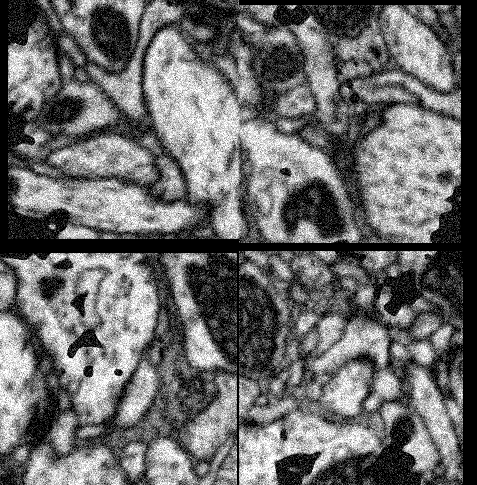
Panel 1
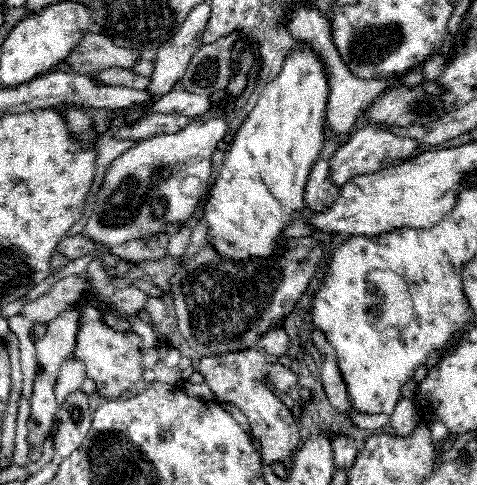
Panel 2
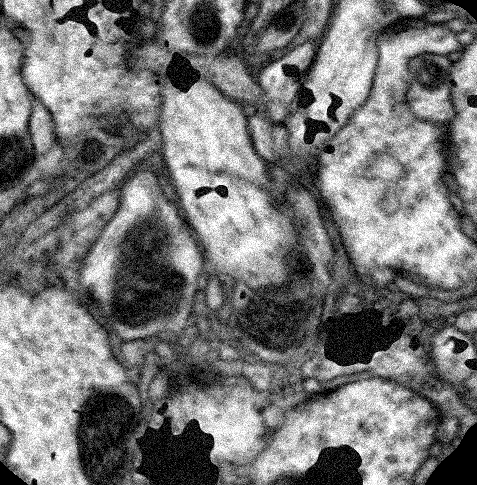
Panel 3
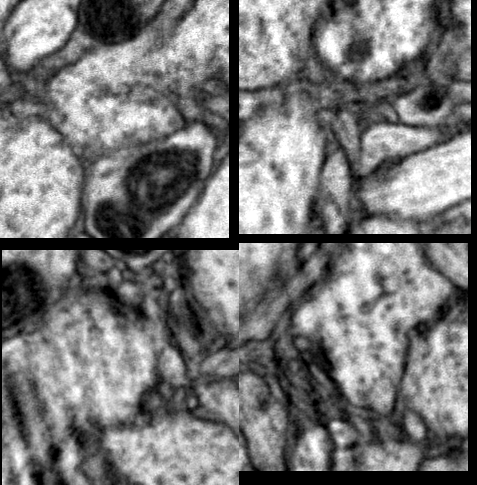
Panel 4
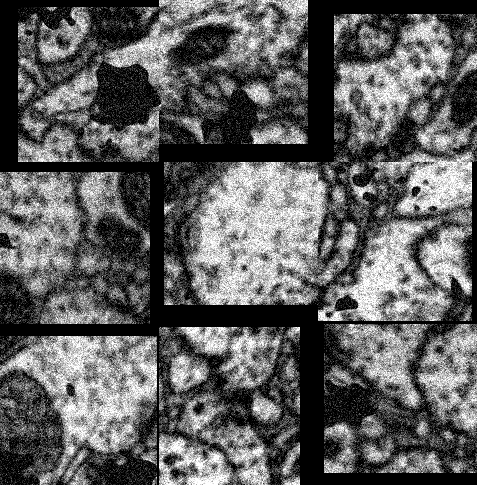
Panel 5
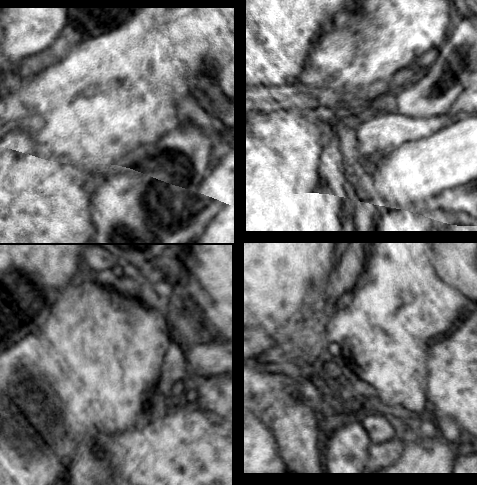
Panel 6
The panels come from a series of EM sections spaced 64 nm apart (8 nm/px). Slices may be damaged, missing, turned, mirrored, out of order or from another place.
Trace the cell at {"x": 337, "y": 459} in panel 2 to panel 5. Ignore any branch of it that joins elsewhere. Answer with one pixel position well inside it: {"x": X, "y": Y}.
{"x": 368, "y": 423}

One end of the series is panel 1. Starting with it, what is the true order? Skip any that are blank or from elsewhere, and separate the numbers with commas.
1, 2, 3, 4, 6, 5

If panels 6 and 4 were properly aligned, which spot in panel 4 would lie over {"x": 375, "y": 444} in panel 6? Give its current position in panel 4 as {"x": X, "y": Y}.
{"x": 341, "y": 449}

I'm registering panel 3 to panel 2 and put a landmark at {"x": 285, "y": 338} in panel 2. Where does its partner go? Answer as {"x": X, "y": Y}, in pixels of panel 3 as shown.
{"x": 354, "y": 298}

